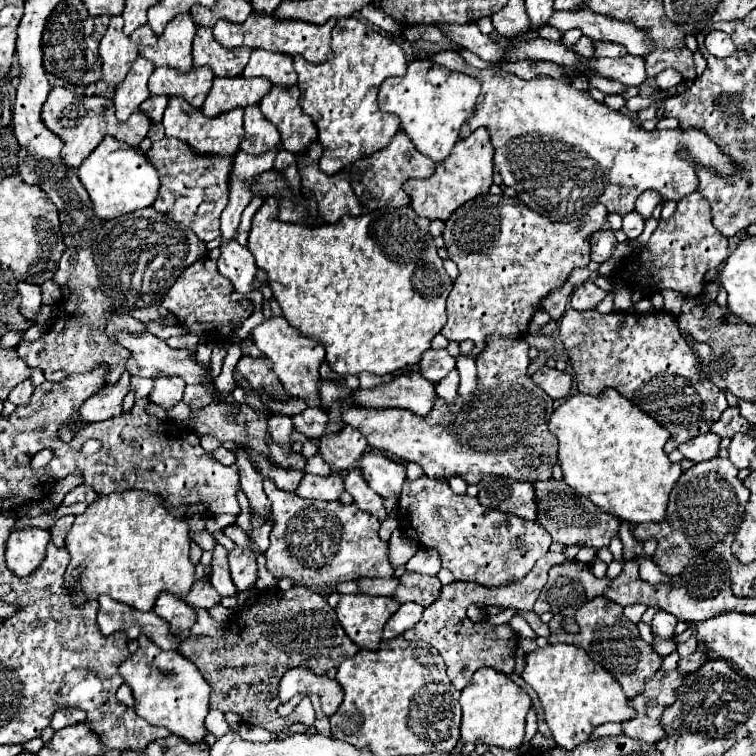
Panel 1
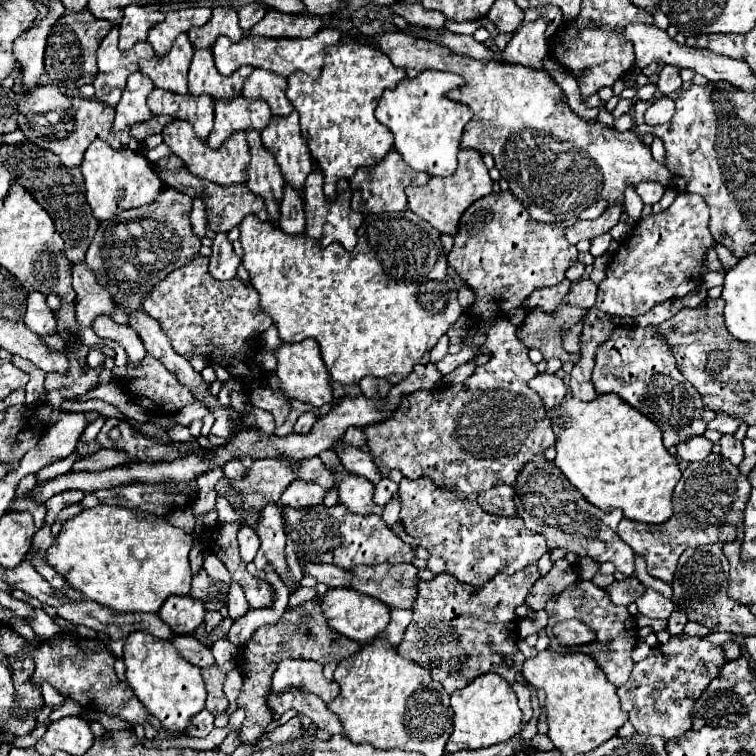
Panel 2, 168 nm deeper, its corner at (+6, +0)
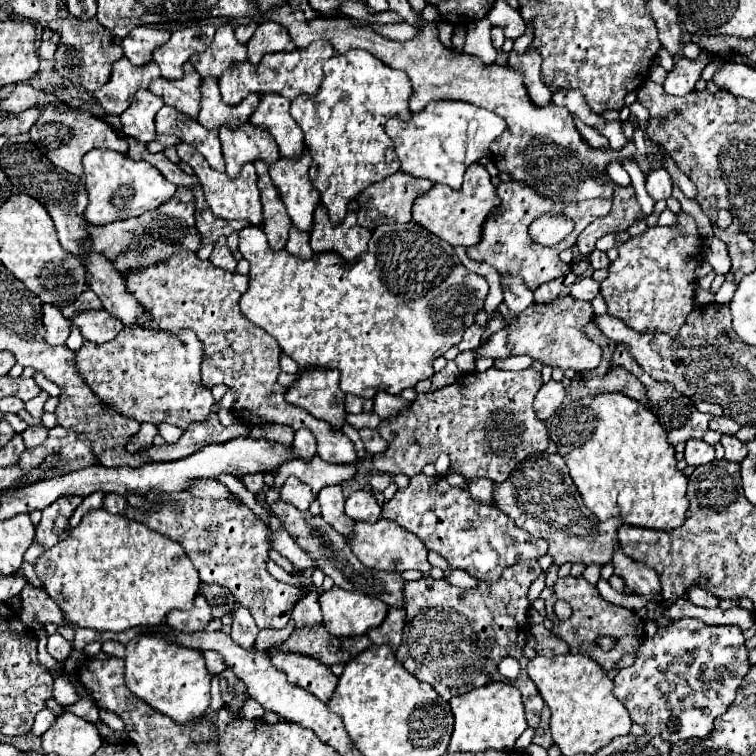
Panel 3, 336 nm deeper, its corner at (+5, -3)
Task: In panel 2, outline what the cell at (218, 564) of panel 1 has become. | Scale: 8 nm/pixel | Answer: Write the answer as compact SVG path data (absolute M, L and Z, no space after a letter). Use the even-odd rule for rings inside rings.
M233 582L231 584L231 590L229 590L229 618L233 620L233 622L237 622L239 618L243 618L247 612L249 612L249 604L247 604L247 600L245 600L245 594L243 594L243 590L239 588L239 584L237 582Z

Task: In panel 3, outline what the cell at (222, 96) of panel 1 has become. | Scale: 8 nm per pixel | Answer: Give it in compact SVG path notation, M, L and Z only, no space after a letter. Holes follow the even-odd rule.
M246 121L242 127L222 127L220 141L226 173L230 177L236 177L240 173L240 167L248 161L262 159L266 163L272 163L280 155L270 135L266 135L266 131L260 131L260 127L254 127L250 121Z

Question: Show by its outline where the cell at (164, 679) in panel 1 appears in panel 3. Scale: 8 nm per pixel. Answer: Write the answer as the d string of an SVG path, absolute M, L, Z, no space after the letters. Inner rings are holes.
M136 635L126 645L126 685L152 709L176 723L190 723L210 705L210 675L198 649L188 649L154 635Z

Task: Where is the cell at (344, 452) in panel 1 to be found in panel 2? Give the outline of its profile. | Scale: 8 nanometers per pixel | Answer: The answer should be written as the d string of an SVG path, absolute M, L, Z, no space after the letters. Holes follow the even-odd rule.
M349 428L343 436L343 440L351 446L357 446L357 448L365 448L367 446L367 440L365 440L365 434L361 428Z

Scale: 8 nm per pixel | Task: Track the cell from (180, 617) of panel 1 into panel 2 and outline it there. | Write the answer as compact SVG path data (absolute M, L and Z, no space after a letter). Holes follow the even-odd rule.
M171 596L161 606L159 616L177 632L177 634L191 634L205 618L205 606L201 600L191 596Z

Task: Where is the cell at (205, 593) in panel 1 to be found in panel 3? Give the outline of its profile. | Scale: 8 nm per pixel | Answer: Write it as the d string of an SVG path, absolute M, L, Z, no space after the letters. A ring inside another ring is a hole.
M202 583L200 585L200 593L210 603L212 617L218 617L220 619L220 617L224 617L224 615L228 615L228 613L234 611L234 597L230 595L230 591L226 591L226 587Z

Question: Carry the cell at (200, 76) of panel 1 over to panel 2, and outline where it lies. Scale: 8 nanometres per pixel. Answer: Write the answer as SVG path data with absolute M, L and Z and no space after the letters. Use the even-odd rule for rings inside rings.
M155 88L149 94L149 108L153 116L171 116L177 120L185 120L193 126L195 136L207 144L209 132L213 130L213 100L201 96L201 100L193 100L193 96L177 96L173 92L161 92Z

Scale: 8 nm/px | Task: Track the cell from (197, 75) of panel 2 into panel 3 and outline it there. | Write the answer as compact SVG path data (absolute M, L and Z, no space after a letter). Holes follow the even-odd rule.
M202 79L200 93L202 97L200 97L198 121L208 129L218 129L222 125L236 127L248 121L250 113L260 101L260 95L248 95L246 99L242 99L242 103L238 103L238 107L230 107L228 103L222 103L216 79Z

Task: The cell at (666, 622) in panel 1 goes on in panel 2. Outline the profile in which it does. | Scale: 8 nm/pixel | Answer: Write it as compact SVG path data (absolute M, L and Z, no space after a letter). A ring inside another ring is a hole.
M645 588L645 592L635 600L635 604L639 612L649 618L669 618L673 612L673 602L653 588Z

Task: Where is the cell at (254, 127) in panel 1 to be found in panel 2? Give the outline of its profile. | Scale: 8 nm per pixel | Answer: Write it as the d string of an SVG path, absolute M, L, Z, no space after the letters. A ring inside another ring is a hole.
M247 132L249 152L251 152L251 164L249 164L249 184L247 188L265 200L269 222L279 222L279 206L283 200L283 176L277 168L277 162L273 156L269 156L261 144L261 136L257 132Z

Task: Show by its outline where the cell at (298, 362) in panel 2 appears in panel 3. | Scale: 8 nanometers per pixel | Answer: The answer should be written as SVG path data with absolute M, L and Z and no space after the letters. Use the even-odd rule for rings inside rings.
M300 369L298 379L286 389L284 399L306 409L316 419L324 419L332 429L344 425L344 391L340 389L340 371L334 369Z

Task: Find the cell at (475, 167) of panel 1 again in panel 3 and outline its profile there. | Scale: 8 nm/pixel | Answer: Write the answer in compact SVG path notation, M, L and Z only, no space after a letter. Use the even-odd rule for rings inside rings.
M472 163L466 169L464 175L464 183L458 191L436 183L426 195L420 195L414 201L412 207L412 219L418 221L424 229L428 229L430 233L438 235L440 239L448 241L450 245L462 245L462 247L470 247L476 245L480 241L480 229L482 223L486 219L486 215L500 205L500 199L496 195L496 189L490 181L488 171L480 165L480 163Z

